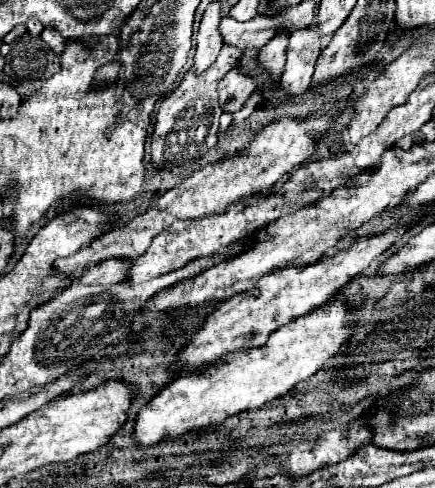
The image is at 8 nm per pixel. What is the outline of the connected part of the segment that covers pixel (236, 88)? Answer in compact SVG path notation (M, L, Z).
M231 69L221 85L217 87L217 93L219 93L219 103L221 103L221 109L227 111L227 113L235 113L243 107L243 103L249 99L251 93L255 93L257 89L257 81L243 75L241 69Z

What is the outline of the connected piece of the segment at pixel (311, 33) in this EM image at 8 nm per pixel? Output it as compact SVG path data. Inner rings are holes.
M301 29L289 35L287 63L281 77L281 89L295 97L309 89L315 61L321 53L321 37L315 29Z

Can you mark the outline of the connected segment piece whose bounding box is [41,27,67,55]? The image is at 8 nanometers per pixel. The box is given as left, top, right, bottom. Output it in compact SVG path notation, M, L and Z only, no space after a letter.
M45 27L43 33L41 33L41 37L43 37L43 41L45 41L57 55L63 53L67 41L61 37L61 33L57 33L57 29L53 29L53 27Z

